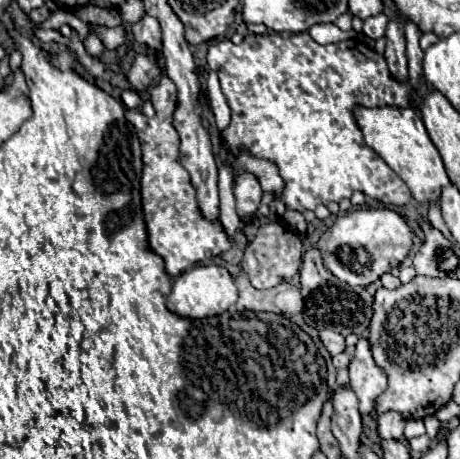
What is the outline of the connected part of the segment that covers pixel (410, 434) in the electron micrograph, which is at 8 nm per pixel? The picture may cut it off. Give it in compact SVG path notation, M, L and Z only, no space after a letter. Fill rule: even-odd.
M413 419L413 421L407 421L407 427L405 427L405 437L407 439L413 439L413 437L419 437L425 433L425 425L421 419Z

